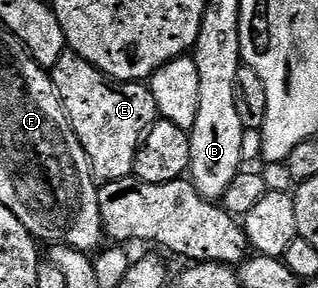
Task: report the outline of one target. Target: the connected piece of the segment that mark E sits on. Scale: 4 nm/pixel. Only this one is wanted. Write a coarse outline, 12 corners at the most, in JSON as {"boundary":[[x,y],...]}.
{"boundary":[[67,51],[49,70],[61,112],[106,181],[134,171],[159,120],[145,84]]}

